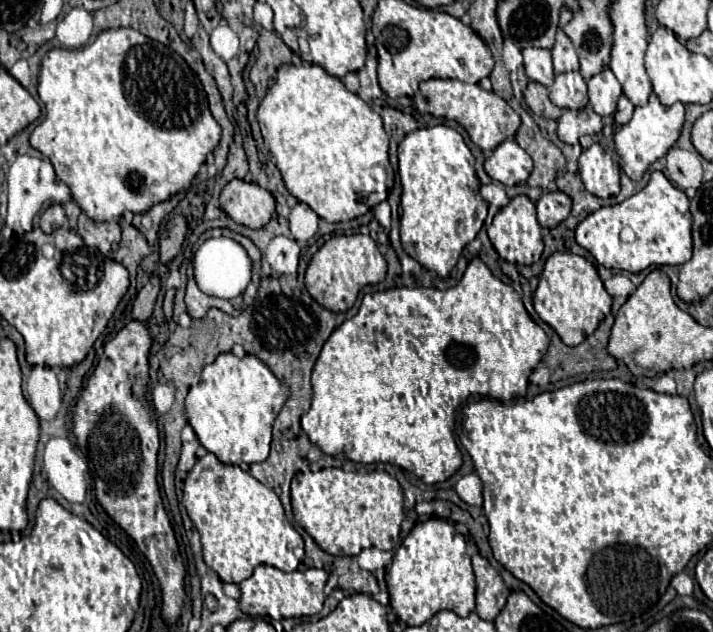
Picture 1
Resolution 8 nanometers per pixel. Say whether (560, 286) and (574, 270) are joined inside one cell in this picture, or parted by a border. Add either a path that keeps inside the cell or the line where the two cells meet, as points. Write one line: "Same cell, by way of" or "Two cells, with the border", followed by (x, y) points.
Same cell, by way of (569, 281)

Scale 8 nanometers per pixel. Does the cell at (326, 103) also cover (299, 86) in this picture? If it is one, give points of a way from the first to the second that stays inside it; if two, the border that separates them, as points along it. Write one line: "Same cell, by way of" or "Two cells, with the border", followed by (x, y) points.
Same cell, by way of (309, 98)

